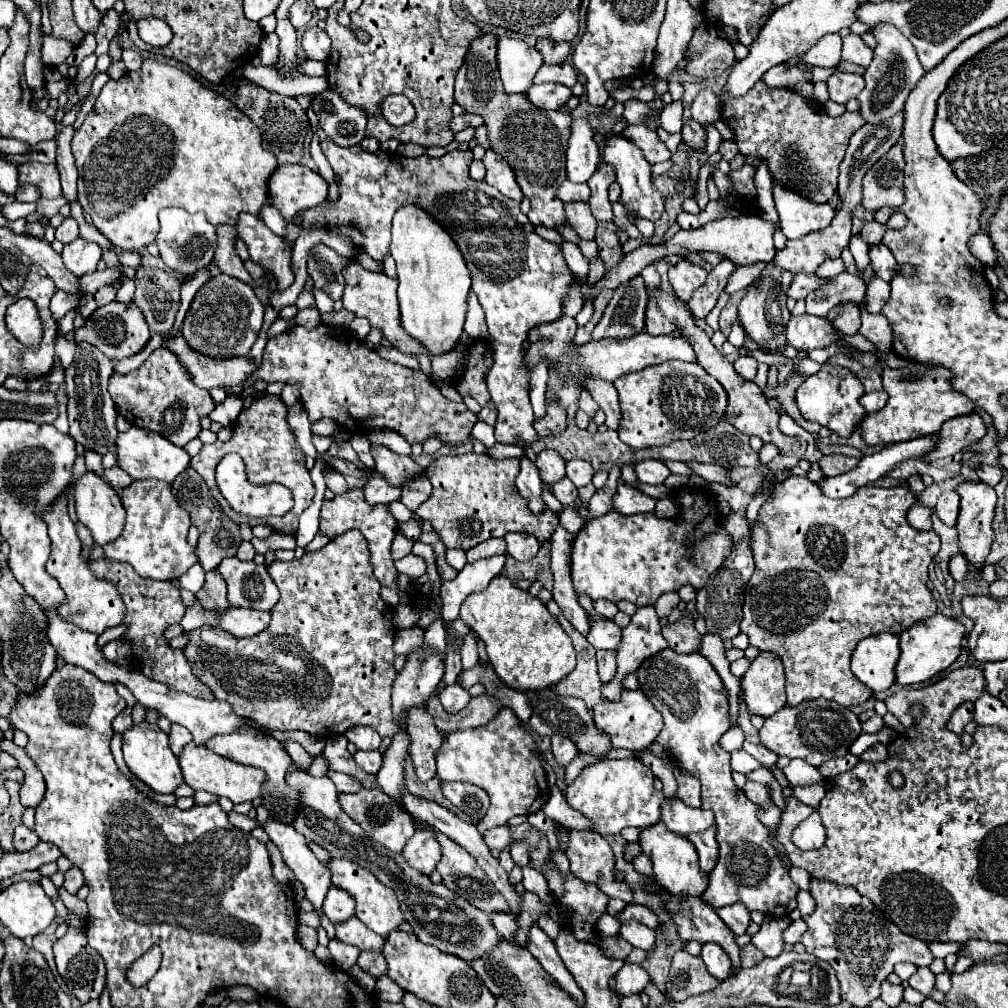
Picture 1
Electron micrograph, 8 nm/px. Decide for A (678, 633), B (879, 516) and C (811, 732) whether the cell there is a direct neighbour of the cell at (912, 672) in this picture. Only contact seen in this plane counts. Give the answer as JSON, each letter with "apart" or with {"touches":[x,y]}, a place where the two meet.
{"A":"apart","B":{"touches":[918,621]},"C":"apart"}

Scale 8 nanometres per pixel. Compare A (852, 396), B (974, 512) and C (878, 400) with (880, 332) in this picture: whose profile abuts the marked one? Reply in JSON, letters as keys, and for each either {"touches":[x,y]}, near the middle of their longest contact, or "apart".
{"A":"apart","B":"apart","C":"apart"}

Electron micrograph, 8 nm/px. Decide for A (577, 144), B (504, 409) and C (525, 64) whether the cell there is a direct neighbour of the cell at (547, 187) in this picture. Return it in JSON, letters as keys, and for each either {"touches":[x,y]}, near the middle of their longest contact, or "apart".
{"A":{"touches":[566,149]},"B":{"touches":[530,221]},"C":{"touches":[500,76]}}

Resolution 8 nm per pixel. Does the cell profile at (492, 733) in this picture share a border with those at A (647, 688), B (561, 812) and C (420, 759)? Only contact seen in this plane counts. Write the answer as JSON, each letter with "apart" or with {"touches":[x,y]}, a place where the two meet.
{"A":"apart","B":{"touches":[547,799]},"C":{"touches":[436,756]}}

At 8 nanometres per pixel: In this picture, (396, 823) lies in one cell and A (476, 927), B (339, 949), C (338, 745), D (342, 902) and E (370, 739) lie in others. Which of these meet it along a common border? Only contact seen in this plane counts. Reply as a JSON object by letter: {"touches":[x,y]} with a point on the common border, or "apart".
{"A":{"touches":[363,829]},"B":"apart","C":{"touches":[369,787]},"D":"apart","E":"apart"}

